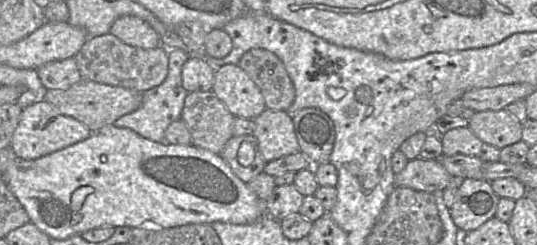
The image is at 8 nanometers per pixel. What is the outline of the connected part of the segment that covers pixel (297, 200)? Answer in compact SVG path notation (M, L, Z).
M294 184L277 186L272 195L265 201L266 213L272 218L282 221L300 211L304 196Z

